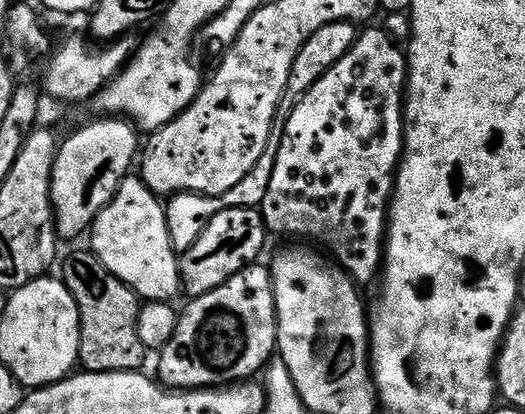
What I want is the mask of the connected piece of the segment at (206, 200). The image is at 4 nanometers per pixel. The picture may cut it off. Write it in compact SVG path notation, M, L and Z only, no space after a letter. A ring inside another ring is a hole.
M352 23L324 25L324 29L312 33L312 37L304 44L301 51L295 54L286 92L278 106L264 157L260 157L256 169L252 169L252 173L248 173L248 177L244 177L244 181L240 181L240 185L236 185L236 189L224 193L221 197L193 193L179 193L169 196L168 202L165 204L166 220L175 251L181 253L192 249L192 245L196 245L196 237L200 237L200 233L206 228L208 221L212 217L216 217L216 213L220 213L224 208L258 207L262 204L264 193L268 193L268 181L272 181L274 158L280 149L280 141L286 128L286 118L290 116L295 105L306 96L308 89L312 89L312 85L316 81L320 81L320 77L324 77L324 73L328 73L328 69L332 69L332 65L336 65L336 61L343 59L354 48L359 34L359 28Z

